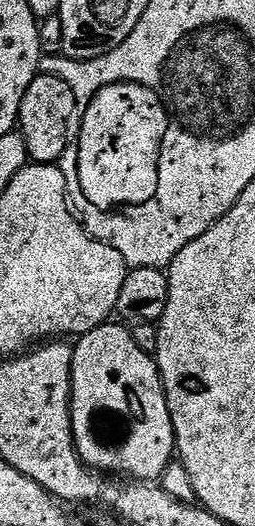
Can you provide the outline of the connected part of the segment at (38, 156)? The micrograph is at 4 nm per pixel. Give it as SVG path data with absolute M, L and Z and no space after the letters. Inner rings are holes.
M38 73L24 93L18 118L19 133L27 144L30 159L36 165L54 165L71 144L72 120L74 123L79 107L74 90L61 77ZM70 126L70 130L69 130Z

